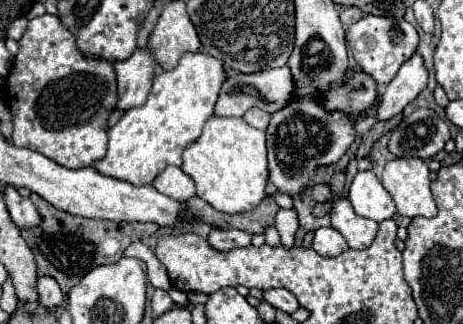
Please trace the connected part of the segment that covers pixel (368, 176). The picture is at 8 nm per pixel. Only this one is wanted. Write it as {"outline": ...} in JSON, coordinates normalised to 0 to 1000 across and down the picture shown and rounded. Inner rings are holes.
{"outline":[[[773,531],[756,568],[752,617],[773,667],[799,673],[808,685],[838,679],[855,660],[855,636],[847,605],[834,593],[825,562],[812,549],[808,531]]]}

